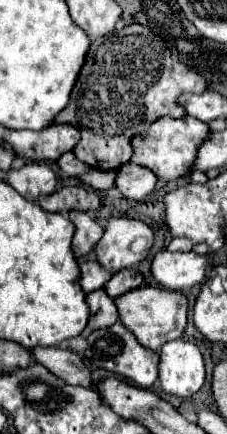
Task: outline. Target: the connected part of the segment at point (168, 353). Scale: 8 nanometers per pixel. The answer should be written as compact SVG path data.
M176 339L160 349L160 387L164 393L192 397L204 383L204 361L196 345Z

